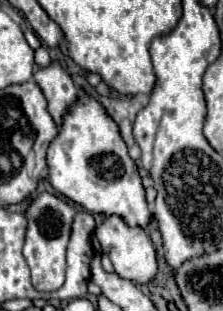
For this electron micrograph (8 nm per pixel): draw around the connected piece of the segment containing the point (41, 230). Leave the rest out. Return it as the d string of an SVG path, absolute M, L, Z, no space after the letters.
M42 192L26 210L28 218L28 232L24 244L24 258L32 272L32 284L38 292L52 292L64 284L64 270L66 270L66 244L70 236L70 224L76 210L62 198Z

